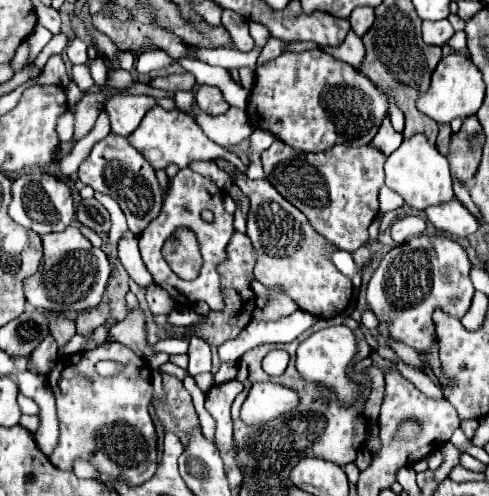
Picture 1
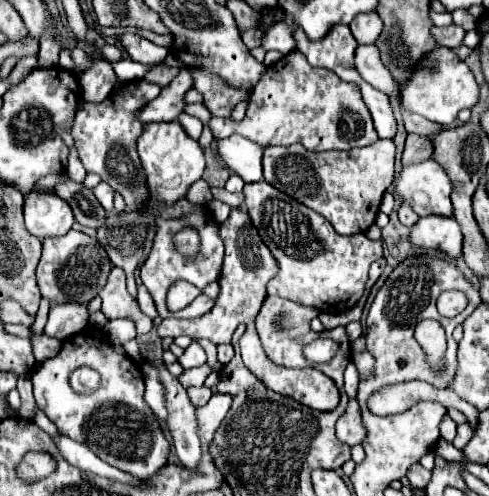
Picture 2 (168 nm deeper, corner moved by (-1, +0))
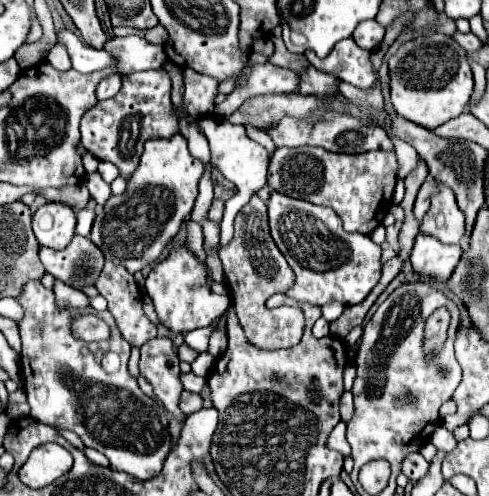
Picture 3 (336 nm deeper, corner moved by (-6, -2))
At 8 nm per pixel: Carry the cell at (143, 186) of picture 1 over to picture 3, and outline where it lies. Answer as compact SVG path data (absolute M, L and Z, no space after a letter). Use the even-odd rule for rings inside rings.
M158 68L122 76L120 92L110 100L98 102L82 116L80 132L82 146L92 156L116 164L120 168L120 174L124 178L130 178L140 162L142 146L146 140L178 134L178 118L174 118L174 106L170 102L168 72L164 68Z

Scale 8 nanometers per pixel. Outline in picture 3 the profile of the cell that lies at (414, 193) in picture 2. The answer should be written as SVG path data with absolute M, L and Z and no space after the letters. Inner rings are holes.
M438 184L440 192L432 196L432 206L420 222L420 234L438 238L444 244L460 244L466 234L466 218L456 204L454 192Z

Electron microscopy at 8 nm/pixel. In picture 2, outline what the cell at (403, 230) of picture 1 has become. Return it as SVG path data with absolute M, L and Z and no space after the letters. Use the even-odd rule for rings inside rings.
M401 206L401 208L399 208L399 222L401 222L403 226L409 226L409 228L411 228L417 220L419 220L419 216L417 216L409 206Z

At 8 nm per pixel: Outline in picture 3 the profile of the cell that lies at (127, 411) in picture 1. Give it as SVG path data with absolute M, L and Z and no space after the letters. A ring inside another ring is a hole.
M26 282L22 294L18 296L18 302L24 308L24 318L18 324L18 328L22 338L22 352L20 352L22 382L30 404L30 416L36 422L76 432L88 448L102 452L110 460L110 468L114 470L132 474L138 480L154 478L162 470L162 464L172 448L170 432L168 432L168 414L158 402L142 394L138 382L128 374L126 366L128 366L132 346L122 340L122 334L112 314L108 310L96 312L96 316L110 326L112 330L110 340L82 342L76 340L70 332L70 324L76 310L58 308L58 304L54 302L54 292L50 288L44 288L40 282Z

